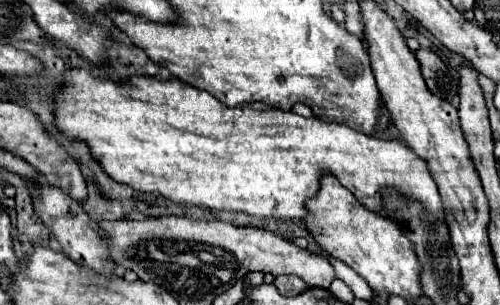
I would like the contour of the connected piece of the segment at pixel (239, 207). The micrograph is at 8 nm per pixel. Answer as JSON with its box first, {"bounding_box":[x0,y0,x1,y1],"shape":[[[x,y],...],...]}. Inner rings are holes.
{"bounding_box":[55,70,445,220],"shape":[[[71,70],[55,102],[57,128],[71,138],[85,140],[95,160],[101,162],[103,170],[115,182],[129,184],[139,192],[159,192],[175,204],[243,212],[257,218],[303,220],[309,214],[305,202],[319,192],[321,178],[329,172],[371,212],[387,216],[383,200],[383,190],[387,188],[399,192],[409,204],[419,204],[431,216],[445,220],[443,200],[427,162],[393,138],[367,136],[339,122],[323,122],[315,116],[303,118],[261,102],[227,108],[209,92],[179,80],[155,80],[147,76],[133,76],[129,82],[117,84],[93,78],[85,70]]]}

